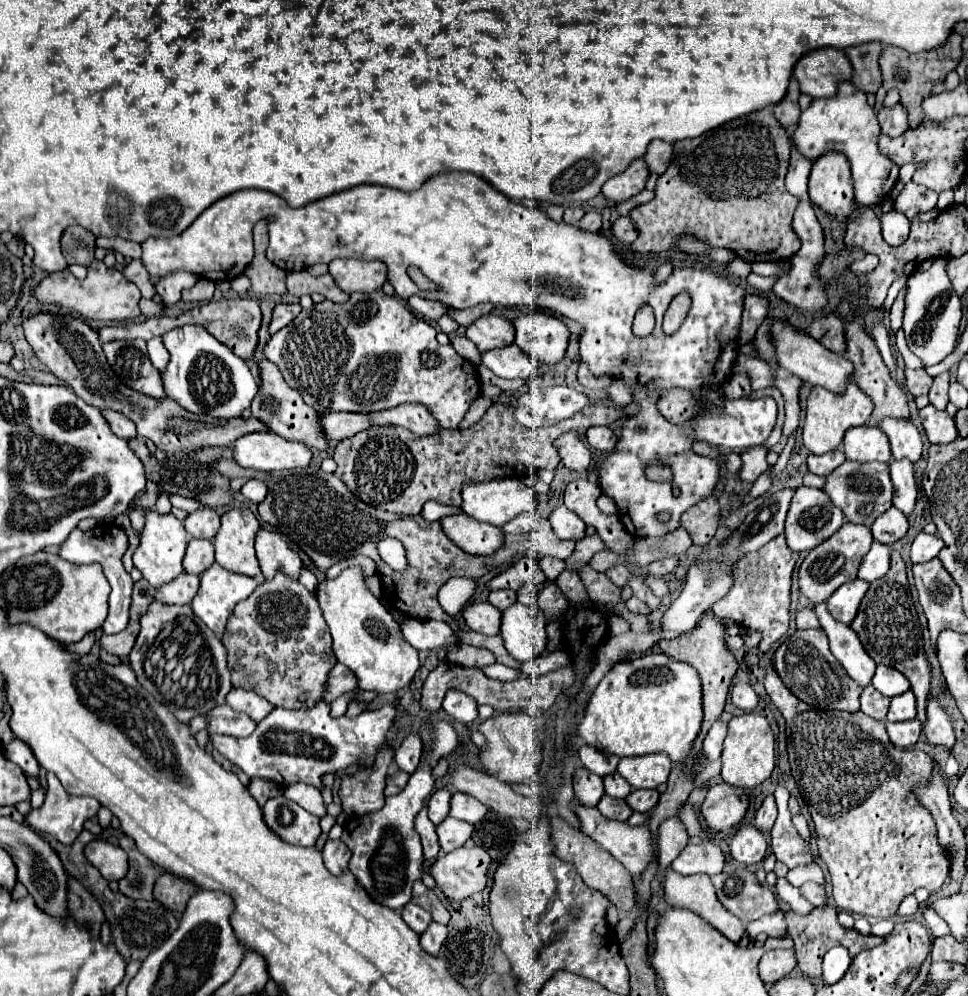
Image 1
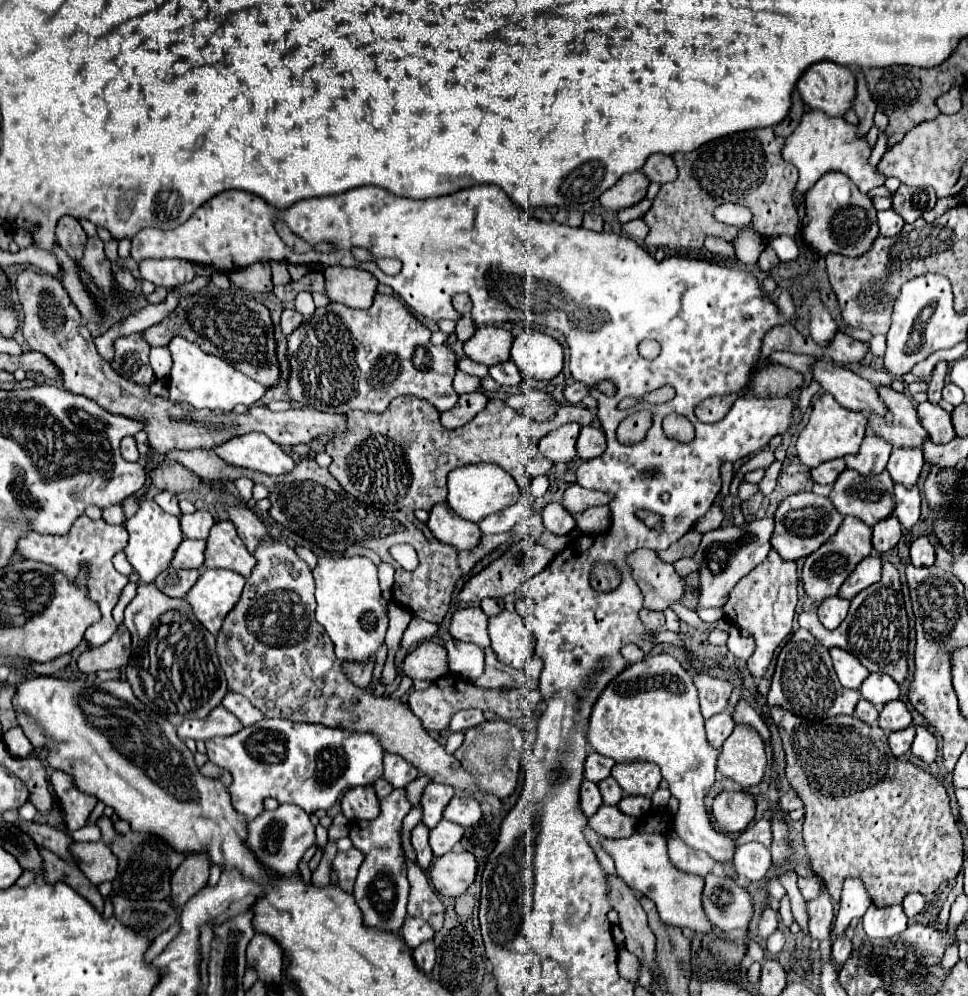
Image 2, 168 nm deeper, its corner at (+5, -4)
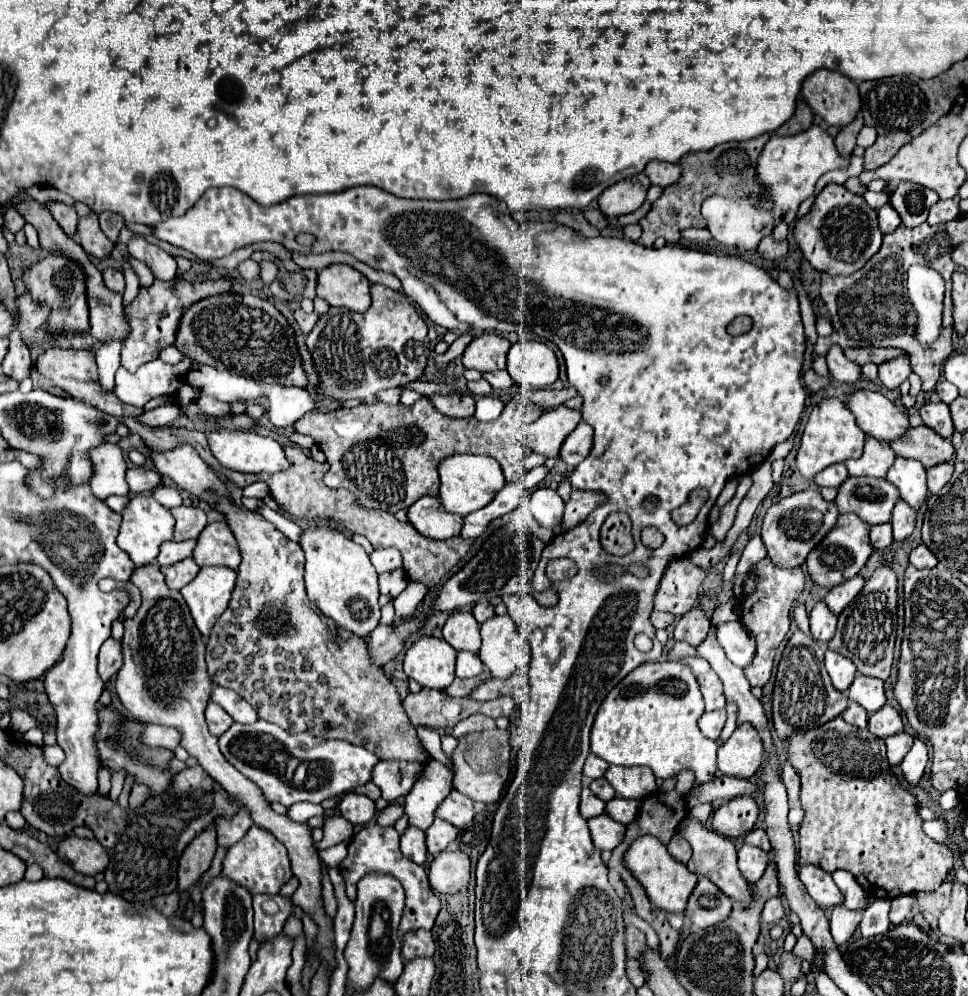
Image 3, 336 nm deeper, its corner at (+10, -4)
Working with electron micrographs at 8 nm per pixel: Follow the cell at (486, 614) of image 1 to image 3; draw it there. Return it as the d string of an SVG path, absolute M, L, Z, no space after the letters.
M454 611L442 627L444 639L458 651L478 651L480 649L480 623L468 611Z

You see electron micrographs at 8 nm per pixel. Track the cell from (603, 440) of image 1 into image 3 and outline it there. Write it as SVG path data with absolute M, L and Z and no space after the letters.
M580 421L578 427L564 441L564 445L560 449L560 457L572 467L576 467L580 461L584 461L592 449L592 433L594 433L594 429L588 423Z

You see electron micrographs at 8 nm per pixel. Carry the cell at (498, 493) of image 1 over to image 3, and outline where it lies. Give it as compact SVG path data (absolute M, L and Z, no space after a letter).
M452 455L440 463L440 501L448 513L466 517L468 513L486 507L496 493L506 485L500 465L486 455Z

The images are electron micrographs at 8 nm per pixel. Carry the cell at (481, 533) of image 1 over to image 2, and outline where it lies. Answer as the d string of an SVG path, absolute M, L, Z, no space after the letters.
M437 503L429 511L427 527L439 541L457 549L473 549L473 545L477 545L481 539L479 527L471 521L457 517L457 513L453 513L447 503Z

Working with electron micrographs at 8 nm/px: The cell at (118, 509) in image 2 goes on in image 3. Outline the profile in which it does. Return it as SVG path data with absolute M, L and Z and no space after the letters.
M110 495L108 499L106 499L106 505L114 511L114 513L122 513L122 509L128 505L128 501L130 501L130 497L128 495Z

